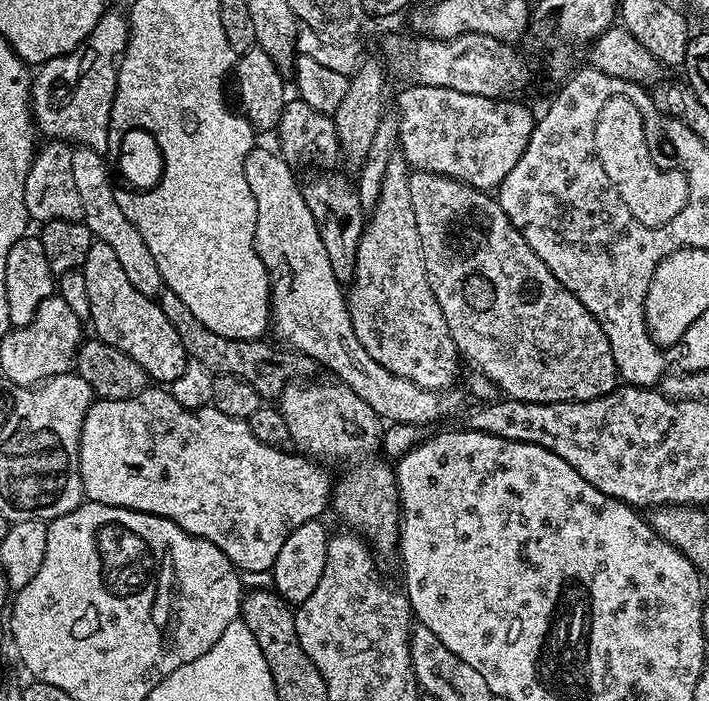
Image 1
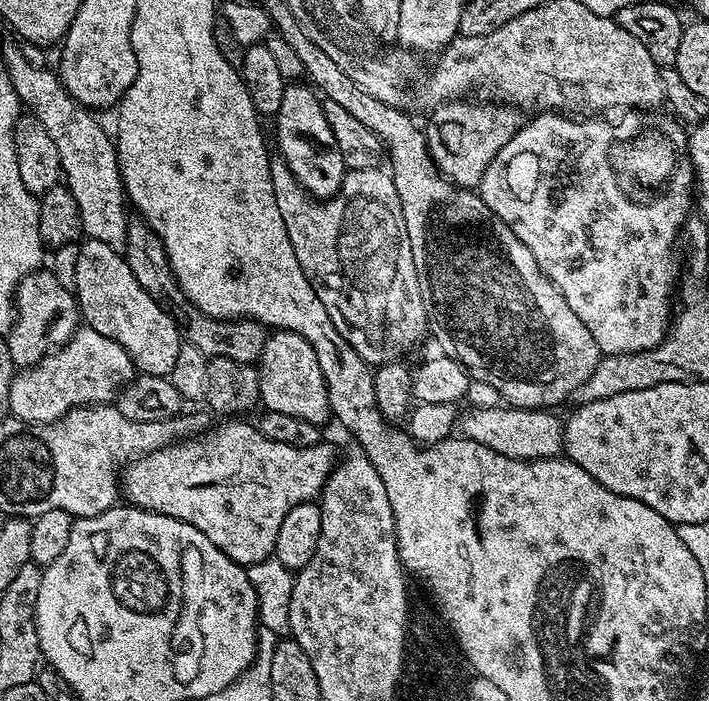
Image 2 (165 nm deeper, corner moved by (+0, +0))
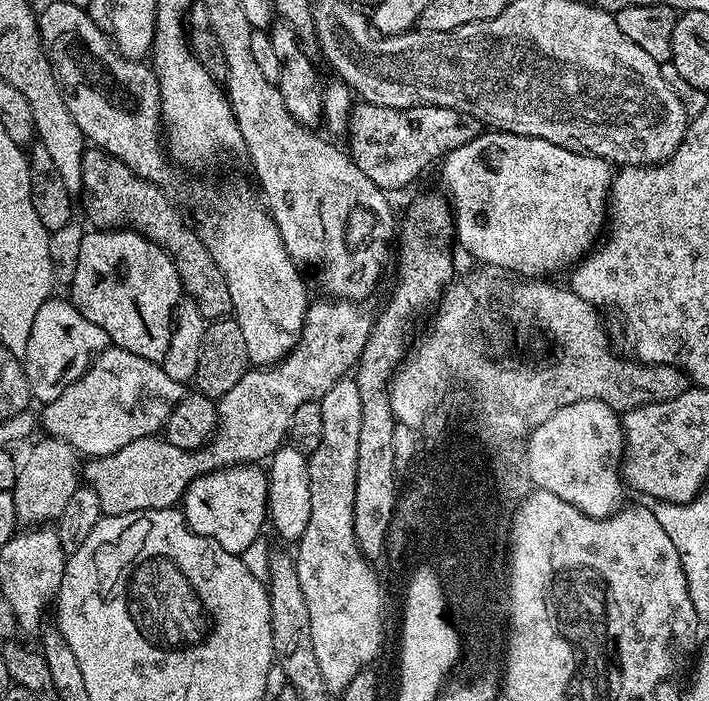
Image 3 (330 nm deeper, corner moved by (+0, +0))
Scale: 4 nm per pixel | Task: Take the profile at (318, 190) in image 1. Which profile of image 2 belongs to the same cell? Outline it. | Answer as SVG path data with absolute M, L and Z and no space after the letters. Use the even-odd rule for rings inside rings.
M304 82L289 83L282 94L282 106L278 106L274 123L279 155L304 191L318 200L335 196L344 184L346 169L342 150L338 150L338 142L334 138L334 130L330 130L330 122L326 122L324 100L315 87Z

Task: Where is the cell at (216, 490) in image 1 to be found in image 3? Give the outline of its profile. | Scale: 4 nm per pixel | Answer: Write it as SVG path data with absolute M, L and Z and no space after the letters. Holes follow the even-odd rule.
M234 464L199 476L184 492L184 520L193 532L213 540L222 550L241 554L262 536L268 520L268 473L256 464Z

